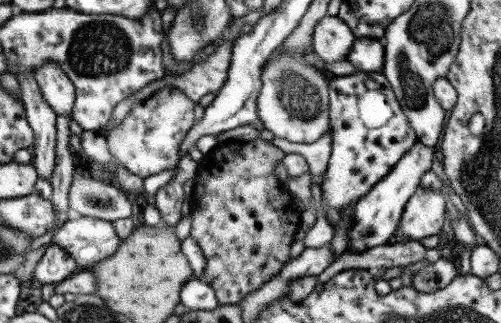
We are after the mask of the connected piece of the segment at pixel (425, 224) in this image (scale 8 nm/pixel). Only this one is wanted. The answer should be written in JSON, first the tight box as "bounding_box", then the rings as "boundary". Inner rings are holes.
{"bounding_box":[393,185,445,241],"boundary":[[[419,185],[409,197],[393,241],[425,239],[439,235],[445,225],[445,197],[443,191]]]}

